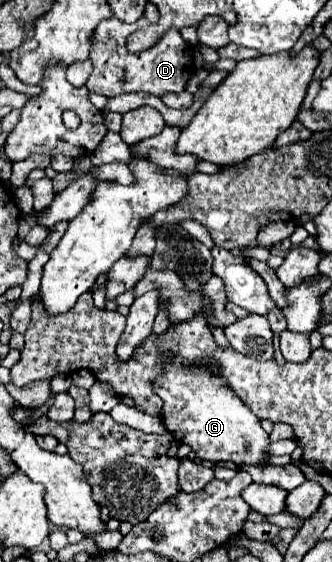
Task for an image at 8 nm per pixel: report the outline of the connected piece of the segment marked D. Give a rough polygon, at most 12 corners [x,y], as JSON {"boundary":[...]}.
{"boundary":[[145,16],[95,28],[91,92],[115,98],[185,90],[191,46],[177,30],[133,54],[125,42]]}

